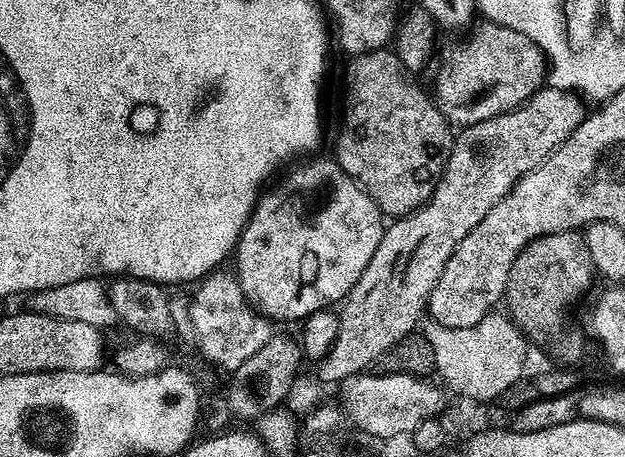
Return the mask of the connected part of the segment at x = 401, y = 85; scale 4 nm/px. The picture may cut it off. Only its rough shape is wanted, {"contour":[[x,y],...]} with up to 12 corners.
{"contour":[[395,50],[344,71],[335,162],[385,216],[434,193],[453,128]]}

